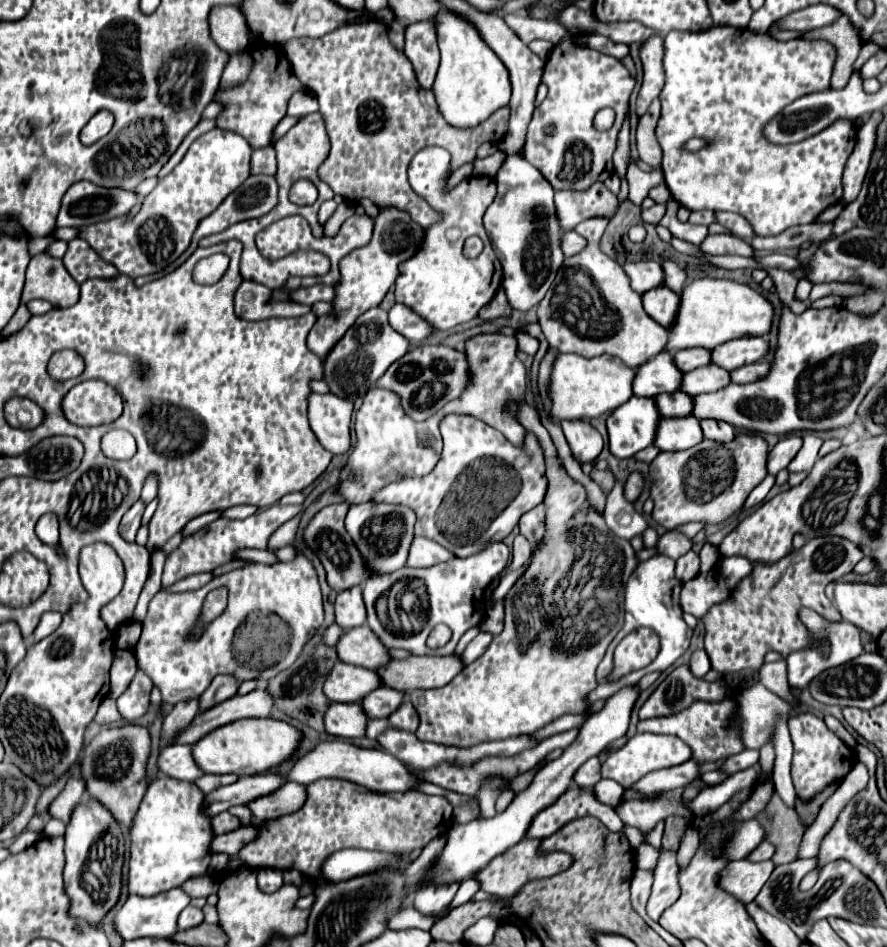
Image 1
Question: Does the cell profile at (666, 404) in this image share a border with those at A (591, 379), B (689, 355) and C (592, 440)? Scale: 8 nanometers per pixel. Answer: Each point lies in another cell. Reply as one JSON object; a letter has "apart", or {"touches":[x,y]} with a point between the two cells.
{"A":"apart","B":"apart","C":"apart"}

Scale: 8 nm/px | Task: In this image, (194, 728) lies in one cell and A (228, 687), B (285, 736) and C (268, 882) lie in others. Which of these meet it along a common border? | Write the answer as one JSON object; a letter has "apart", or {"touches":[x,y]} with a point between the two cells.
{"A":{"touches":[217,704]},"B":{"touches":[230,722]},"C":"apart"}

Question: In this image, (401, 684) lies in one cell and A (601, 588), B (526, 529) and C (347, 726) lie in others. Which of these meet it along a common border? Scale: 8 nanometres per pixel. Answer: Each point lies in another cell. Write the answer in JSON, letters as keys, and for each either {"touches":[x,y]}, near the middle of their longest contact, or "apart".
{"A":{"touches":[438,686]},"B":"apart","C":"apart"}

